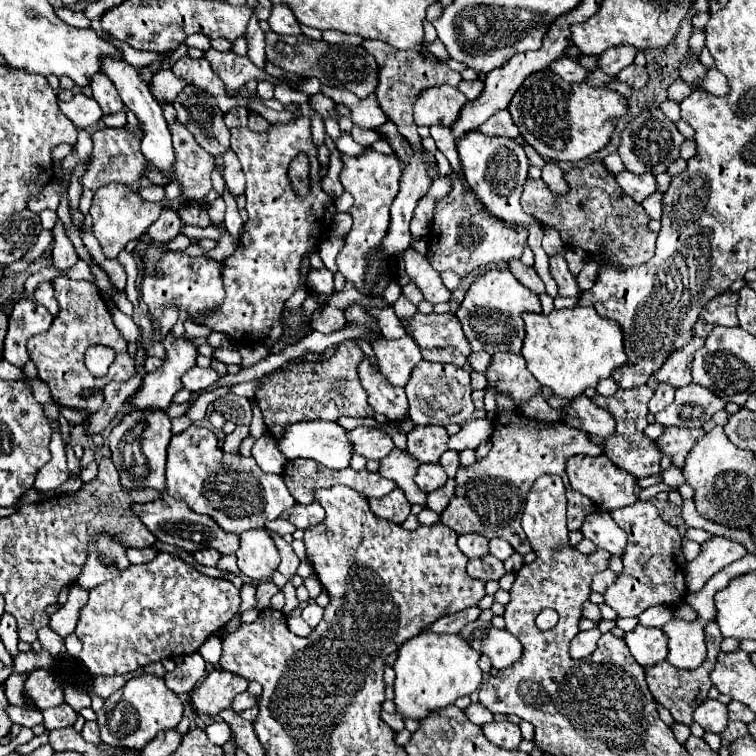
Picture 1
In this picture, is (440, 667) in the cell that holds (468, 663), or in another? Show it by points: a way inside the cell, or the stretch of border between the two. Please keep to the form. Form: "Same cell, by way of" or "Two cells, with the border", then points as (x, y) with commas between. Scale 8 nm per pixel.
Same cell, by way of (454, 669)

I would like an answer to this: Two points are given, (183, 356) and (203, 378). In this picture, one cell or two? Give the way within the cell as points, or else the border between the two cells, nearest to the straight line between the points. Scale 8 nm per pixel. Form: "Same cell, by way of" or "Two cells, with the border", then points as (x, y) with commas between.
Two cells, with the border (183, 388), (182, 377), (184, 376), (184, 373), (186, 373), (186, 371), (189, 371), (192, 367), (196, 366)

